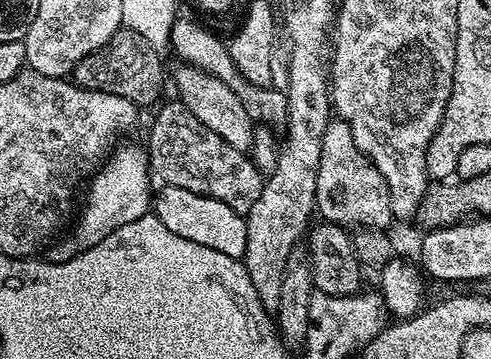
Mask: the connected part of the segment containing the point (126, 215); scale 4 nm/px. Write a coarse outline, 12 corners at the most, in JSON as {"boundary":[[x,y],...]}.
{"boundary":[[119,147],[91,176],[80,224],[47,248],[62,261],[149,214],[147,150]]}

